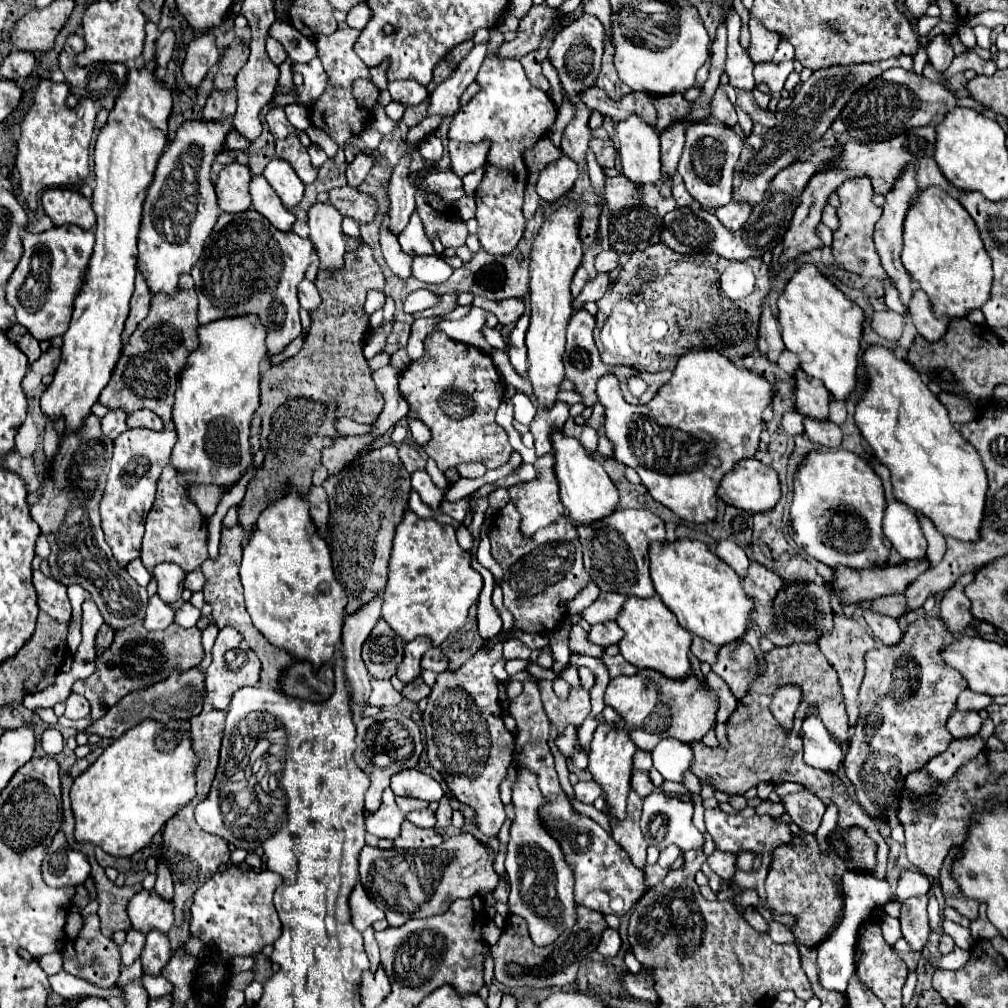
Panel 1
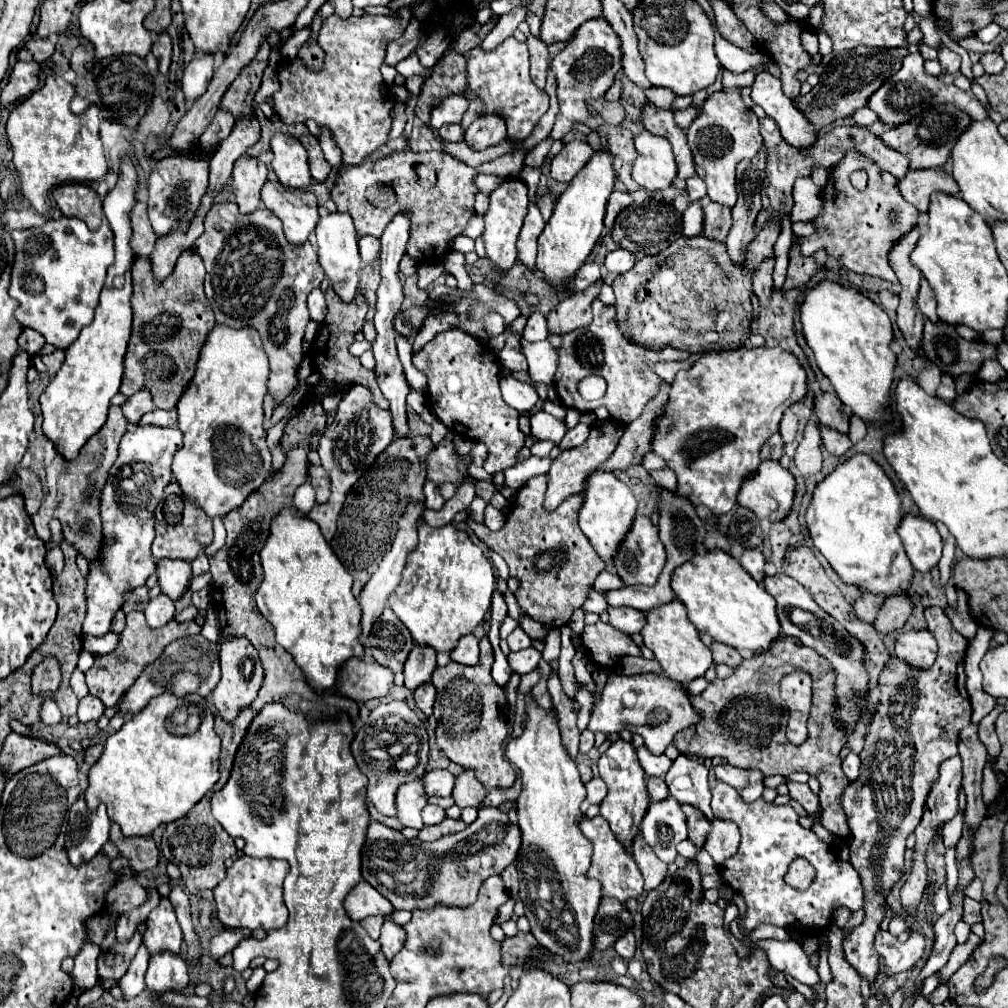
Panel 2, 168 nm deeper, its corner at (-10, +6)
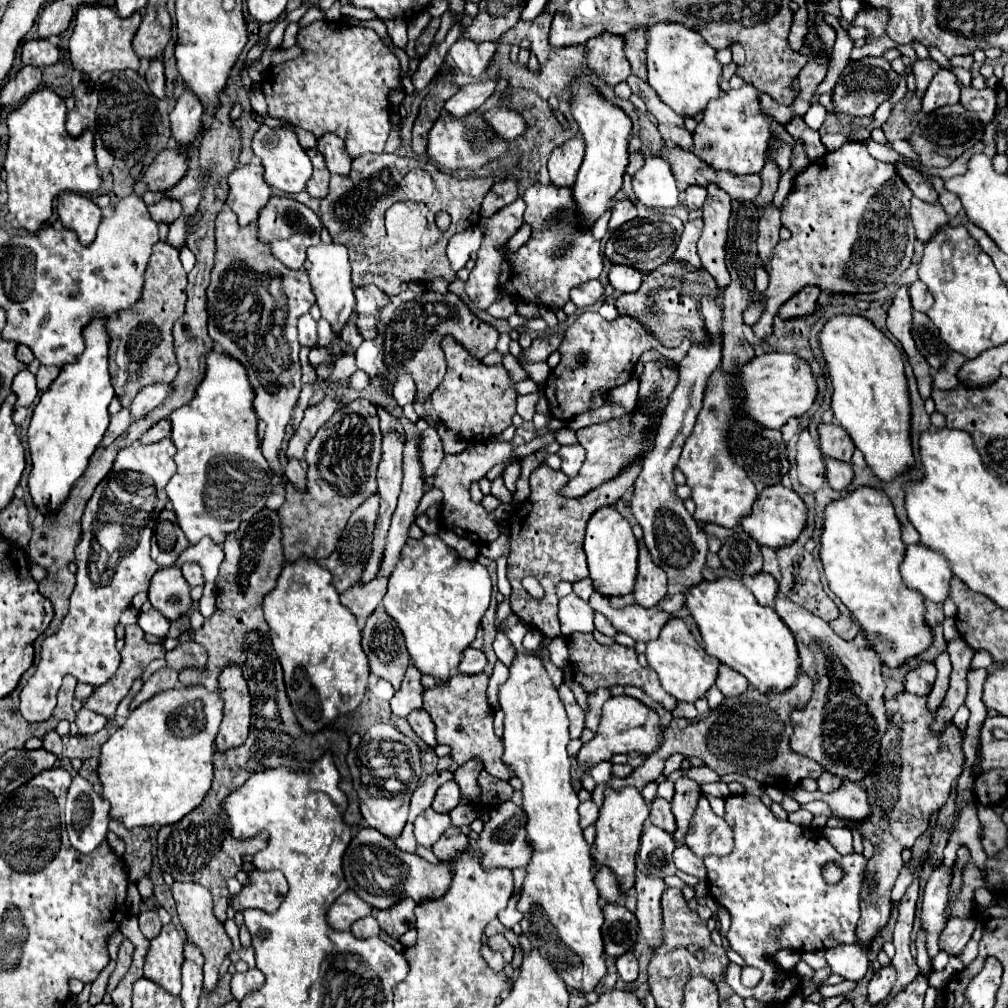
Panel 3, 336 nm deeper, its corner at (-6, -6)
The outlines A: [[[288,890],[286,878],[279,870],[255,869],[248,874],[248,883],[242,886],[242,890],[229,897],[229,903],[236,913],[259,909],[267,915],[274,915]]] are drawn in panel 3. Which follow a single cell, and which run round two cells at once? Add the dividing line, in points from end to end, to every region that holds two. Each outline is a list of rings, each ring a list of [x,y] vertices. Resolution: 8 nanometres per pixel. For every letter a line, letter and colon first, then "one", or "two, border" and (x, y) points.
A: one

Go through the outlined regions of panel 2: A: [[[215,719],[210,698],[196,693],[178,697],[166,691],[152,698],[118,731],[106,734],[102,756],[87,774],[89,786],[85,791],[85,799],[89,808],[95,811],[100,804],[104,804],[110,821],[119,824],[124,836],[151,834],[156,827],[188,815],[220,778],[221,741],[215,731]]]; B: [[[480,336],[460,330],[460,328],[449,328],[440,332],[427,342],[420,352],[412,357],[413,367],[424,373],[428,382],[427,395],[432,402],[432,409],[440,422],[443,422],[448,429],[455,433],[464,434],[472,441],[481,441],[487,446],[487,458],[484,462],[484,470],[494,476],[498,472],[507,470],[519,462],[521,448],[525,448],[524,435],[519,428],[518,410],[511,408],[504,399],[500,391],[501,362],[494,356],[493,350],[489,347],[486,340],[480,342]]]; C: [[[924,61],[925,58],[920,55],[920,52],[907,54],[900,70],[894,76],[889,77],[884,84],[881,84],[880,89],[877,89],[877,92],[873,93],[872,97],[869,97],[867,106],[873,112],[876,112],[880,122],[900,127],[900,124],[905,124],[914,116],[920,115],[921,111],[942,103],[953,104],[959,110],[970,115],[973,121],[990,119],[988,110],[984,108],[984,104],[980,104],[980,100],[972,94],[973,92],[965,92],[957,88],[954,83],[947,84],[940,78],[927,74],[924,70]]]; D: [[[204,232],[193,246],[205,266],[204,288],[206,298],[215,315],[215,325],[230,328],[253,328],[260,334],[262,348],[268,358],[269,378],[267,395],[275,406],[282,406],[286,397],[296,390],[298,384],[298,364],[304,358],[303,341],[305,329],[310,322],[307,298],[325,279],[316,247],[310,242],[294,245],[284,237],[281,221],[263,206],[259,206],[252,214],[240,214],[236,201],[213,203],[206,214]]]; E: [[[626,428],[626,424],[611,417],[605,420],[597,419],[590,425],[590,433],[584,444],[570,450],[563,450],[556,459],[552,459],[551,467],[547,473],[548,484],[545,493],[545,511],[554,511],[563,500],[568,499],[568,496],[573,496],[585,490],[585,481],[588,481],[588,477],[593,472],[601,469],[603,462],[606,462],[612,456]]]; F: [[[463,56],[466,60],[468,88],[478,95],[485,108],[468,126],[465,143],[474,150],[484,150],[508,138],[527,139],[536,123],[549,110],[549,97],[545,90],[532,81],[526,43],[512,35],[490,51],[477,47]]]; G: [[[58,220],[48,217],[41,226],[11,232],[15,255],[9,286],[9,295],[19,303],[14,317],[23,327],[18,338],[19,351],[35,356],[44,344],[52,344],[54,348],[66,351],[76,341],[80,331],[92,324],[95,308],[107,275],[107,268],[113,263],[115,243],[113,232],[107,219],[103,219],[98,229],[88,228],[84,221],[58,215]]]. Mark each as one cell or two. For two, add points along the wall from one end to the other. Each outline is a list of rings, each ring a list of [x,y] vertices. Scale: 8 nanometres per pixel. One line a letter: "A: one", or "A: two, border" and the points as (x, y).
A: one
B: one
C: one
D: one
E: one
F: two, border (482, 113), (497, 114), (504, 121), (508, 137)
G: two, border (23, 327), (35, 329), (46, 342)

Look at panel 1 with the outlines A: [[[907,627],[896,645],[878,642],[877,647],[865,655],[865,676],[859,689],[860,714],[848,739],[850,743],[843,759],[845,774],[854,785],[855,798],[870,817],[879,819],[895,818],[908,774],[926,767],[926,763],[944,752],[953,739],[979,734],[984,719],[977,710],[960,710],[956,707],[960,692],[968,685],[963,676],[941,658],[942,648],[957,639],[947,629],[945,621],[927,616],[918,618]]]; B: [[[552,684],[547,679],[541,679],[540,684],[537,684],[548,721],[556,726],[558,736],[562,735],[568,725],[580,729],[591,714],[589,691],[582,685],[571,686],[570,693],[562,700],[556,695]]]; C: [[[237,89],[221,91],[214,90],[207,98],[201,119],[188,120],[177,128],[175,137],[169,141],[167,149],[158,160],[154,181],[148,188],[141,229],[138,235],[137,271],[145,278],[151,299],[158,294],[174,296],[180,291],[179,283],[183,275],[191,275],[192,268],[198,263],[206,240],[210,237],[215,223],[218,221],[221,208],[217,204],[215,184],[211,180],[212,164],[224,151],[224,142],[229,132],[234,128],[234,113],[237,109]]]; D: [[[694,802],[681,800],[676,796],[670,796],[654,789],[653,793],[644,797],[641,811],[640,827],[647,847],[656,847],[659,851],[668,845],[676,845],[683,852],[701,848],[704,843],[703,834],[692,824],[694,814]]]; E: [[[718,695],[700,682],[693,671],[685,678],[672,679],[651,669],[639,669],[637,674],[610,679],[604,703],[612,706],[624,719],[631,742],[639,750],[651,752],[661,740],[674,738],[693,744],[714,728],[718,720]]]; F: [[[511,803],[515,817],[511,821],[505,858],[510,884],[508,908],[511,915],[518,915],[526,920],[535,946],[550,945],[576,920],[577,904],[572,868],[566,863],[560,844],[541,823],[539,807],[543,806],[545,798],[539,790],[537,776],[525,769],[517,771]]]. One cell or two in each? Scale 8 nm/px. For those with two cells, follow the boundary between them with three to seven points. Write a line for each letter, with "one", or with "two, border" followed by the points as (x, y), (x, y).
A: two, border (955, 706), (945, 724), (953, 738)
B: one
C: two, border (232, 115), (223, 120), (201, 119)
D: one
E: one
F: one

